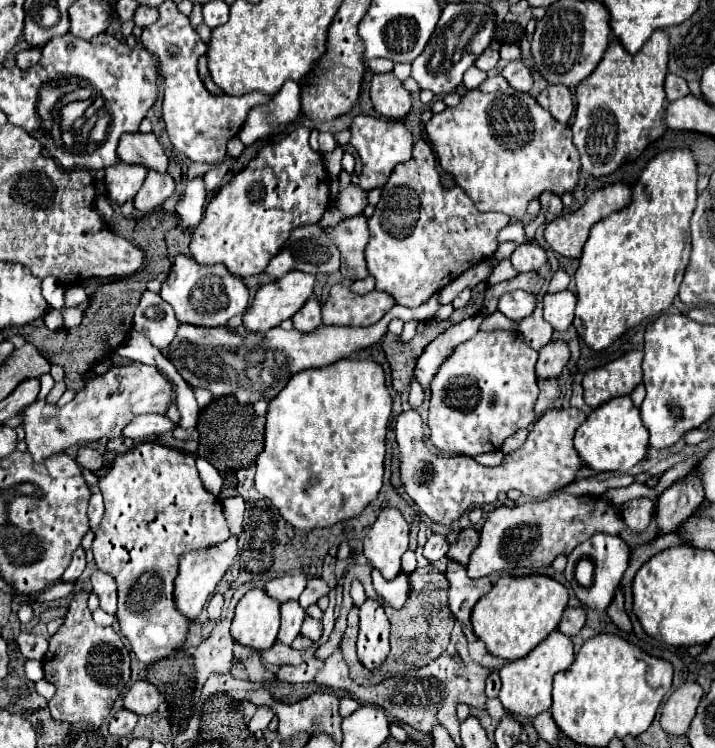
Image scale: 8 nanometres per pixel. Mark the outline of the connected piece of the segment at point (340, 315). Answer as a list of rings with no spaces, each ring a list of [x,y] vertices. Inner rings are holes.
[[[334,285],[322,307],[324,325],[372,325],[380,321],[394,305],[394,299],[382,291],[354,295],[342,285]]]

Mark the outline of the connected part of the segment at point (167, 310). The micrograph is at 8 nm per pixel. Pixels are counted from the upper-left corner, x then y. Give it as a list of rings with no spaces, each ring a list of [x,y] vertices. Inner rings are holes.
[[[144,291],[136,307],[134,327],[144,333],[154,347],[164,349],[176,335],[178,319],[174,315],[174,309],[158,293]]]

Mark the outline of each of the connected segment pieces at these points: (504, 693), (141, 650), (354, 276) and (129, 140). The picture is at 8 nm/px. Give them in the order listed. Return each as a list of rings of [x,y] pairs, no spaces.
[[[552,631],[540,647],[532,649],[524,659],[510,661],[500,669],[500,679],[502,679],[502,689],[498,699],[502,701],[504,709],[512,715],[522,715],[526,719],[534,719],[538,713],[544,713],[552,705],[552,677],[558,671],[566,671],[574,661],[574,649],[572,641],[566,635],[560,635],[560,631]]]
[[[140,443],[136,449],[130,449],[118,455],[110,471],[98,481],[100,493],[104,495],[104,517],[96,529],[92,543],[94,561],[100,571],[112,575],[118,585],[118,623],[124,637],[130,641],[134,655],[142,665],[148,665],[156,659],[172,655],[180,649],[180,643],[186,639],[188,621],[176,611],[172,603],[174,579],[178,571],[178,559],[186,551],[208,549],[230,537],[220,499],[204,489],[200,475],[196,471],[194,457],[178,449],[158,445],[158,443]]]
[[[364,215],[348,217],[340,225],[332,227],[318,227],[318,225],[304,225],[292,231],[284,247],[288,247],[292,241],[300,237],[312,237],[312,235],[328,235],[336,247],[340,247],[342,253],[342,275],[350,281],[358,281],[368,277],[366,261],[364,261],[364,247],[368,243],[368,219]]]
[[[136,133],[136,135],[122,135],[118,147],[120,161],[130,165],[144,165],[146,169],[166,173],[168,157],[164,147],[152,133]]]

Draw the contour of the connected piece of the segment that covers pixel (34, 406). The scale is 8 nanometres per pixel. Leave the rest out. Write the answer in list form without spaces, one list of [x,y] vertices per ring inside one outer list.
[[[130,363],[112,367],[106,375],[96,375],[86,387],[64,407],[48,405],[44,399],[34,401],[22,409],[22,427],[26,431],[28,451],[36,461],[44,461],[48,455],[66,451],[78,443],[92,443],[102,437],[114,439],[122,435],[122,429],[138,415],[160,413],[166,415],[174,403],[174,385],[154,365]]]

